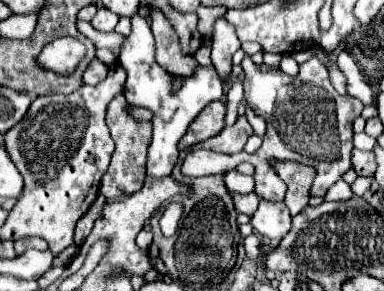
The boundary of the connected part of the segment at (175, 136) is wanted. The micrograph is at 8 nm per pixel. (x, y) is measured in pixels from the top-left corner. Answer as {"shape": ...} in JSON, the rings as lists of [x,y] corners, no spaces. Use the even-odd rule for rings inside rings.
{"shape":[[[134,16],[132,18],[132,34],[124,42],[120,50],[120,64],[128,72],[128,80],[124,84],[124,96],[132,106],[146,108],[152,112],[152,124],[154,124],[154,136],[148,146],[148,160],[146,160],[146,174],[150,178],[164,178],[172,172],[176,160],[178,160],[179,150],[176,148],[180,138],[184,136],[186,128],[190,122],[200,114],[200,110],[214,102],[220,100],[224,94],[224,84],[218,78],[214,66],[198,66],[192,76],[184,78],[180,88],[174,88],[176,76],[164,70],[156,60],[154,60],[154,36],[144,20],[144,16]]]}

